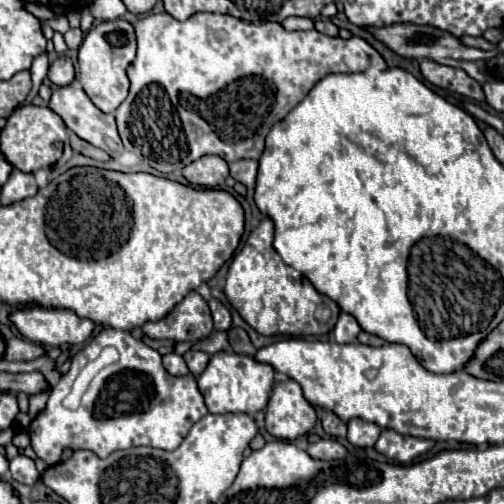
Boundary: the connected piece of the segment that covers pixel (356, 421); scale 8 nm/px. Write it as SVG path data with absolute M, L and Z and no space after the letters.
M352 418L348 422L348 442L360 448L374 446L380 436L380 428L374 422L366 422L360 418Z

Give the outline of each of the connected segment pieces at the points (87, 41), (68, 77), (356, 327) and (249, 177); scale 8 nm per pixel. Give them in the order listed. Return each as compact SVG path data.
M124 18L112 20L112 22L100 22L96 24L88 36L84 38L80 50L78 50L78 80L88 98L102 110L102 112L116 112L116 108L124 102L130 80L126 76L126 70L130 62L136 58L136 34L130 22Z
M58 56L48 70L48 80L54 86L68 86L74 82L74 66L72 60L66 56Z
M342 312L336 326L334 326L334 340L340 344L348 344L348 342L356 342L358 334L360 334L360 324L356 322L354 316Z
M238 160L230 164L230 176L238 182L242 182L248 190L256 186L258 176L258 160Z

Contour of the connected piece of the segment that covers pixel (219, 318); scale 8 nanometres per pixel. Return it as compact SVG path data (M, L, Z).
M212 298L210 302L210 312L212 312L212 318L214 318L214 328L216 330L228 330L230 328L230 312L224 308L224 304L216 298Z

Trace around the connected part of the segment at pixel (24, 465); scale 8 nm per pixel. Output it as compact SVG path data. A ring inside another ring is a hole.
M18 454L14 460L10 460L10 472L12 472L12 478L22 484L36 484L40 480L34 460L26 458L24 454Z

